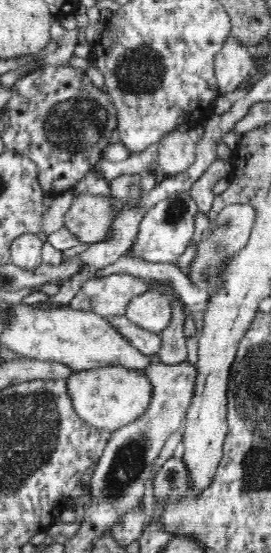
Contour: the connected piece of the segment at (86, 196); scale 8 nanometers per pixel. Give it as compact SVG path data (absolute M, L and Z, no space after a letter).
M89 192L74 194L70 210L66 213L66 216L64 216L63 225L66 226L72 234L76 235L82 244L94 245L94 243L106 241L106 239L110 237L114 219L120 215L120 212L115 213L112 211L111 200L111 196L93 195Z

